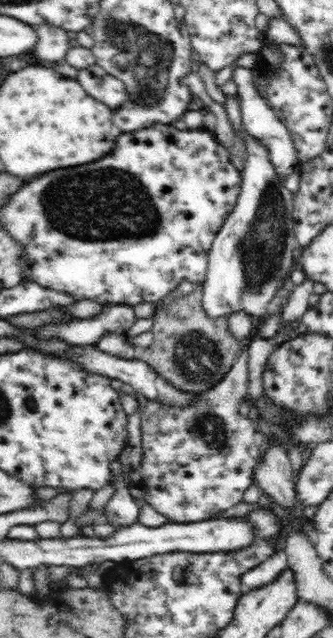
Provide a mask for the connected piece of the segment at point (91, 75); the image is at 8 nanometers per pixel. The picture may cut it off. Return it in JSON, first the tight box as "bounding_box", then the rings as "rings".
{"bounding_box":[77,65,127,110],"rings":[[[91,65],[77,72],[77,81],[91,97],[99,99],[101,103],[116,110],[124,101],[127,101],[125,84],[116,77],[109,75],[100,66]]]}

